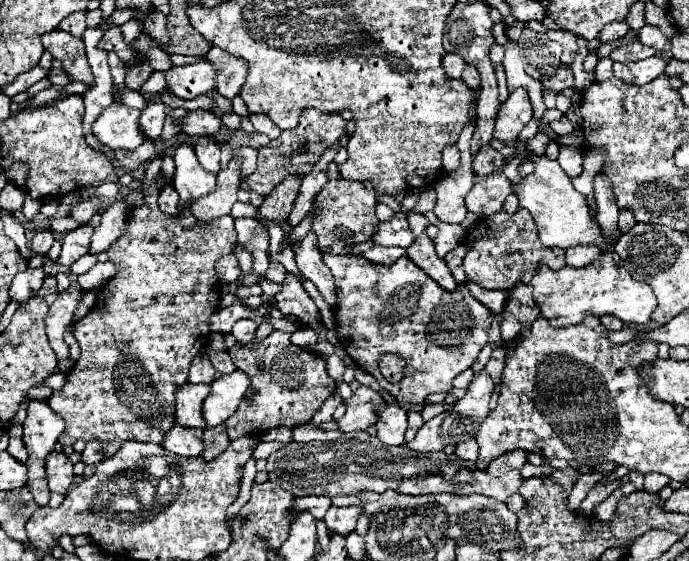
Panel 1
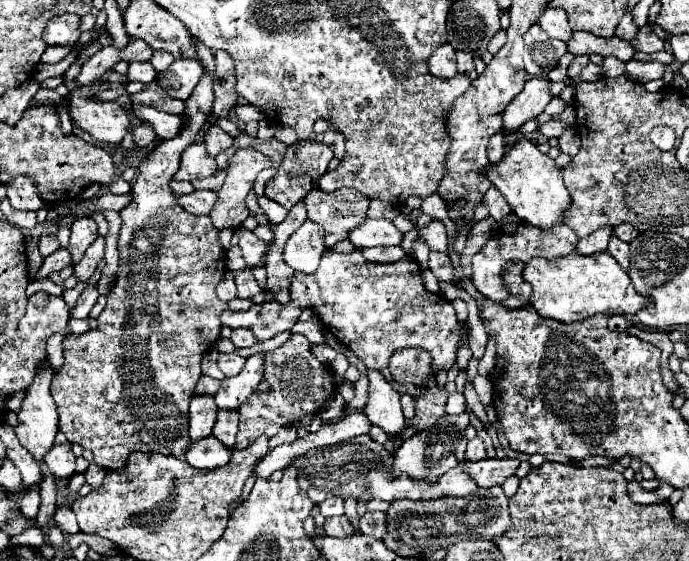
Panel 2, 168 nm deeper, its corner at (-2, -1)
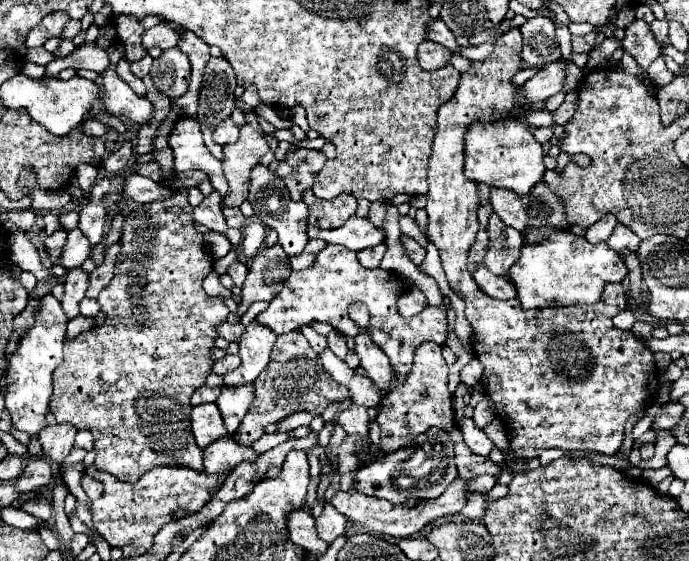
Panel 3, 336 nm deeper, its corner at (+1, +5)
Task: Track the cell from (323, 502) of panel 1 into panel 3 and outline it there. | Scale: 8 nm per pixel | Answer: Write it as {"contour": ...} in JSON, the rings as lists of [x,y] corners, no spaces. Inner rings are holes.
{"contour":[[[455,479],[441,497],[437,499],[429,499],[429,501],[421,501],[417,507],[405,507],[405,505],[393,505],[387,499],[377,499],[377,497],[369,497],[363,493],[343,493],[337,491],[331,497],[331,505],[343,513],[347,519],[353,519],[355,523],[363,525],[367,531],[371,531],[373,535],[391,535],[391,537],[411,537],[413,533],[421,531],[427,523],[433,523],[435,519],[443,517],[443,515],[453,515],[457,511],[461,511],[461,507],[465,505],[465,493],[467,493],[467,485],[463,479]]]}

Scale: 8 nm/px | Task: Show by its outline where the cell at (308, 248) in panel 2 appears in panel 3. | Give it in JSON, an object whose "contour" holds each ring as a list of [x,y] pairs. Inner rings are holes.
{"contour":[[[263,165],[253,167],[249,203],[253,205],[253,211],[255,211],[255,215],[259,215],[261,223],[267,227],[273,227],[277,231],[279,243],[285,249],[285,253],[289,257],[301,255],[301,251],[305,249],[305,245],[309,241],[309,237],[307,237],[307,211],[309,209],[303,201],[293,201],[287,195],[287,187],[283,187],[283,181]]]}

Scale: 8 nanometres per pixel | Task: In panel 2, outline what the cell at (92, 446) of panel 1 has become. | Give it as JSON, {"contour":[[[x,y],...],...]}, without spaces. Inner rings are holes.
{"contour":[[[90,463],[90,467],[88,467],[88,471],[86,471],[84,477],[86,477],[86,483],[92,489],[98,489],[98,485],[102,485],[102,481],[104,481],[104,475],[106,475],[106,469],[102,469],[96,463]]]}

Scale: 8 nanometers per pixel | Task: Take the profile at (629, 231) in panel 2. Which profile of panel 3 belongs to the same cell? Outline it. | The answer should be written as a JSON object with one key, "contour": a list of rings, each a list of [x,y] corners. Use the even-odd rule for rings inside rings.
{"contour":[[[617,225],[615,231],[611,233],[611,237],[607,239],[607,245],[615,251],[625,251],[625,249],[631,249],[631,251],[637,251],[641,239],[629,229],[629,227],[623,227],[623,225]]]}

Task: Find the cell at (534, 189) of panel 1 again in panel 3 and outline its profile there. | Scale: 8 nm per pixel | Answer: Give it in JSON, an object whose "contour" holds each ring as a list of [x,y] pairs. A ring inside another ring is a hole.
{"contour":[[[515,119],[473,123],[465,139],[465,175],[489,187],[505,187],[513,189],[517,195],[527,195],[545,175],[541,143],[535,141],[527,125]]]}

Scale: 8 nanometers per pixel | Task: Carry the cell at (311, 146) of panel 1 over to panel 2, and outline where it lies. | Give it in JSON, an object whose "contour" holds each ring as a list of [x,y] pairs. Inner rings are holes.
{"contour":[[[300,141],[300,143],[294,143],[288,147],[280,167],[278,167],[278,173],[272,181],[268,181],[266,185],[266,197],[268,199],[274,199],[276,203],[280,203],[284,209],[292,209],[300,199],[306,197],[306,193],[310,189],[316,187],[316,181],[326,173],[328,169],[328,163],[330,159],[334,157],[334,151],[332,147],[324,145],[324,143],[316,143],[316,141]]]}

